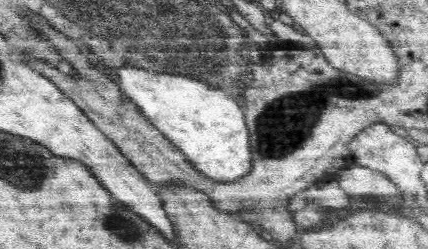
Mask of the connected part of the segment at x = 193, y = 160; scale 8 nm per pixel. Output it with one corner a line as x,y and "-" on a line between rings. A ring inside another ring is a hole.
131,64
118,67
114,75
120,82
123,95
185,155
196,171
222,182
237,180
251,171
253,157
244,113
224,91
211,87
210,83
196,81
195,76
150,71

